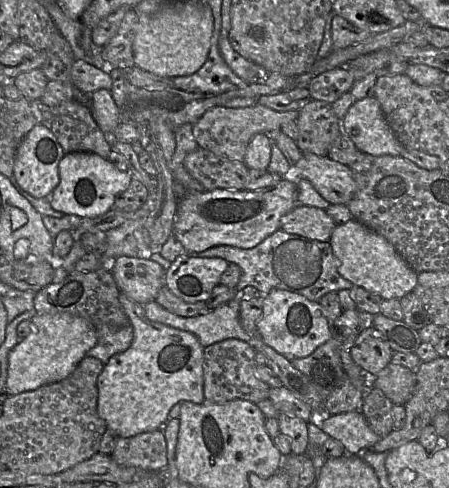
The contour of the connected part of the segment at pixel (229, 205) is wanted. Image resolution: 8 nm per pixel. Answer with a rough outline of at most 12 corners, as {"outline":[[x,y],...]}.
{"outline":[[296,176],[256,190],[187,191],[187,253],[254,248],[298,205]]}

